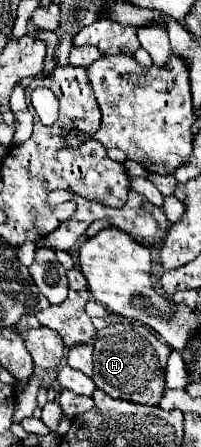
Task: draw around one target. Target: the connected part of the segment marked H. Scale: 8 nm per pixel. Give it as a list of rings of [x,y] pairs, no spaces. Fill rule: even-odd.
[[[136,321],[112,323],[96,331],[94,337],[94,383],[114,399],[156,405],[166,391],[164,367],[170,353],[172,349],[148,325]]]

